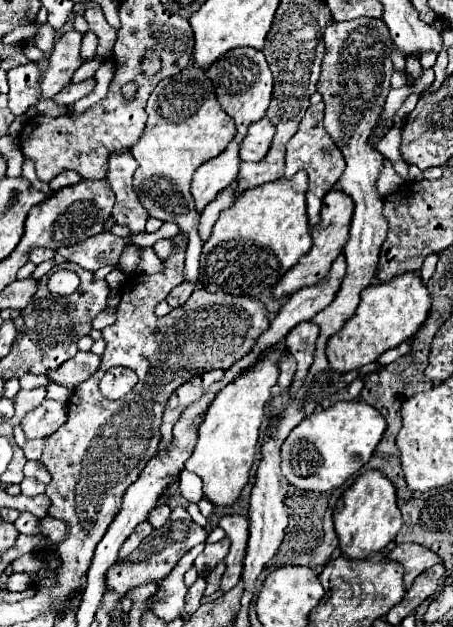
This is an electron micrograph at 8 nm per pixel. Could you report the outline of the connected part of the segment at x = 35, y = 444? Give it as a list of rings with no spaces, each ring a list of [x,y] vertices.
[[[39,439],[39,441],[27,441],[25,443],[25,457],[27,459],[41,459],[41,453],[43,453],[43,445],[45,445],[47,439]]]

